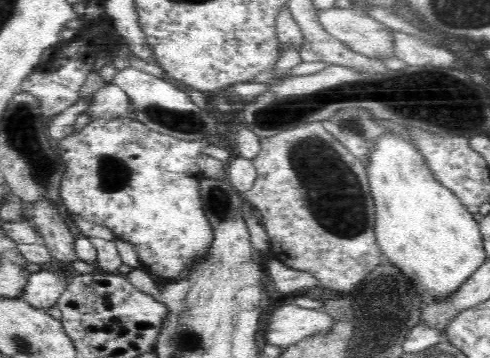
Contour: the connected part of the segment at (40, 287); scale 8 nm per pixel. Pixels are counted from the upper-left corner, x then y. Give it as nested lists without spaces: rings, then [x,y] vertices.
[[[41,269],[30,274],[20,298],[34,308],[48,310],[51,306],[56,306],[67,283],[68,277]]]

